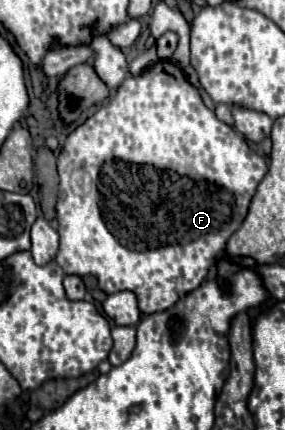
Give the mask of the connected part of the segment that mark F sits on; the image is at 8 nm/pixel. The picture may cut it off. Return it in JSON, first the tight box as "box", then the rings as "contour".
{"box":[57,60,267,316],"contour":[[[171,60],[155,62],[147,72],[139,76],[129,76],[111,98],[109,106],[99,108],[91,118],[87,118],[81,126],[77,126],[65,140],[65,150],[61,148],[59,154],[59,200],[57,200],[57,220],[59,220],[59,266],[65,274],[79,274],[79,276],[95,276],[99,280],[99,288],[107,294],[119,290],[131,290],[139,298],[139,310],[149,316],[155,312],[169,310],[181,298],[185,298],[191,290],[199,288],[205,276],[209,274],[211,264],[215,262],[217,254],[223,252],[229,236],[241,226],[247,214],[247,206],[257,190],[257,184],[267,172],[267,164],[263,157],[247,146],[245,138],[235,132],[225,122],[219,122],[215,114],[203,104],[197,88],[185,80],[183,70],[173,64]]]}

